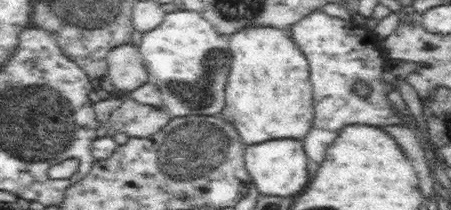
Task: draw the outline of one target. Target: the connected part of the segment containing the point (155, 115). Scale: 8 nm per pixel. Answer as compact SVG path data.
M123 98L120 106L111 112L109 123L117 132L125 133L129 138L150 138L164 128L170 119L165 110Z

